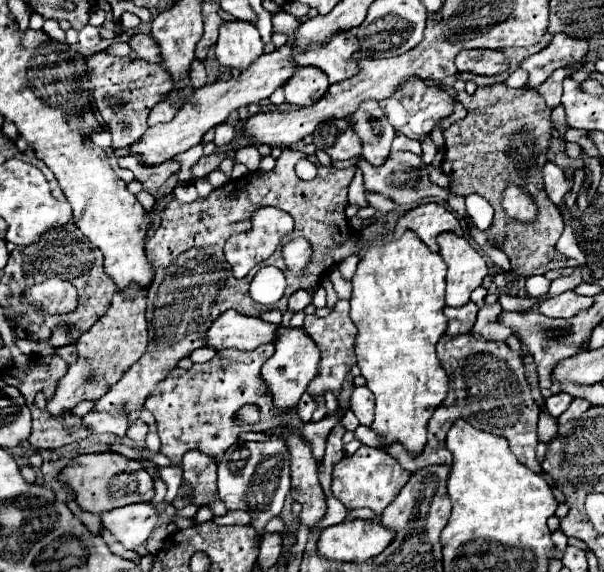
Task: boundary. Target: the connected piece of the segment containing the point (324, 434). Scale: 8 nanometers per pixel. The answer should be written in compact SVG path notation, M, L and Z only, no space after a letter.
M340 405L334 413L330 413L328 417L324 417L322 421L316 421L316 423L304 423L304 427L298 431L300 437L310 443L312 447L312 455L314 459L320 463L322 457L324 457L324 449L326 449L326 439L334 427L334 423L340 421L340 417L346 413L348 405Z

